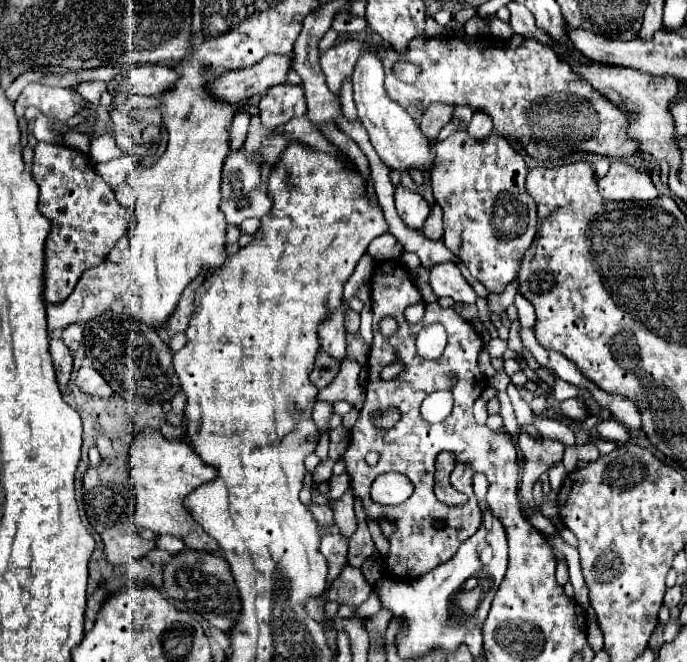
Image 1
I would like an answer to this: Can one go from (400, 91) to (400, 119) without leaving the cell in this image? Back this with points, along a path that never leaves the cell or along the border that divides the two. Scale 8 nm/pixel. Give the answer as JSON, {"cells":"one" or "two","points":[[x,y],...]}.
{"cells":"two","points":[[380,58],[381,63],[384,65],[386,75],[385,87],[388,96],[398,104],[401,104],[413,117],[418,119]]}

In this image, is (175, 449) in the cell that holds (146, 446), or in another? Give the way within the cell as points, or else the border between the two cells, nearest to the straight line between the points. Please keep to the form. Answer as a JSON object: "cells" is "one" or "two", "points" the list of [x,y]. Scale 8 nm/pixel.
{"cells":"one","points":[[160,442]]}

